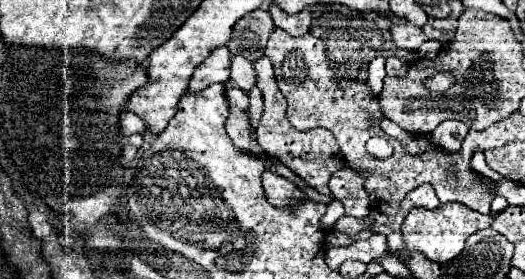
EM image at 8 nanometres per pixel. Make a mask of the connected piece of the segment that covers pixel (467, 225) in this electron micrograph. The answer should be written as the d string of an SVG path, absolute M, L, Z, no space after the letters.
M441 203L433 211L423 207L413 207L403 221L405 253L401 255L407 257L407 253L419 249L427 259L439 259L439 263L447 263L449 259L455 259L463 251L465 239L469 235L491 227L491 223L493 223L491 215L481 215L463 203Z

